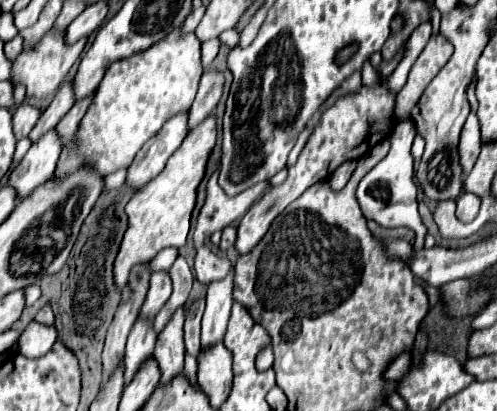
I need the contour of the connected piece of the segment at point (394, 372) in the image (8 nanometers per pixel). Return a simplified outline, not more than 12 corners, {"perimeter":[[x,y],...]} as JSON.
{"perimeter":[[400,354],[388,365],[384,379],[392,381],[410,370],[412,355]]}

